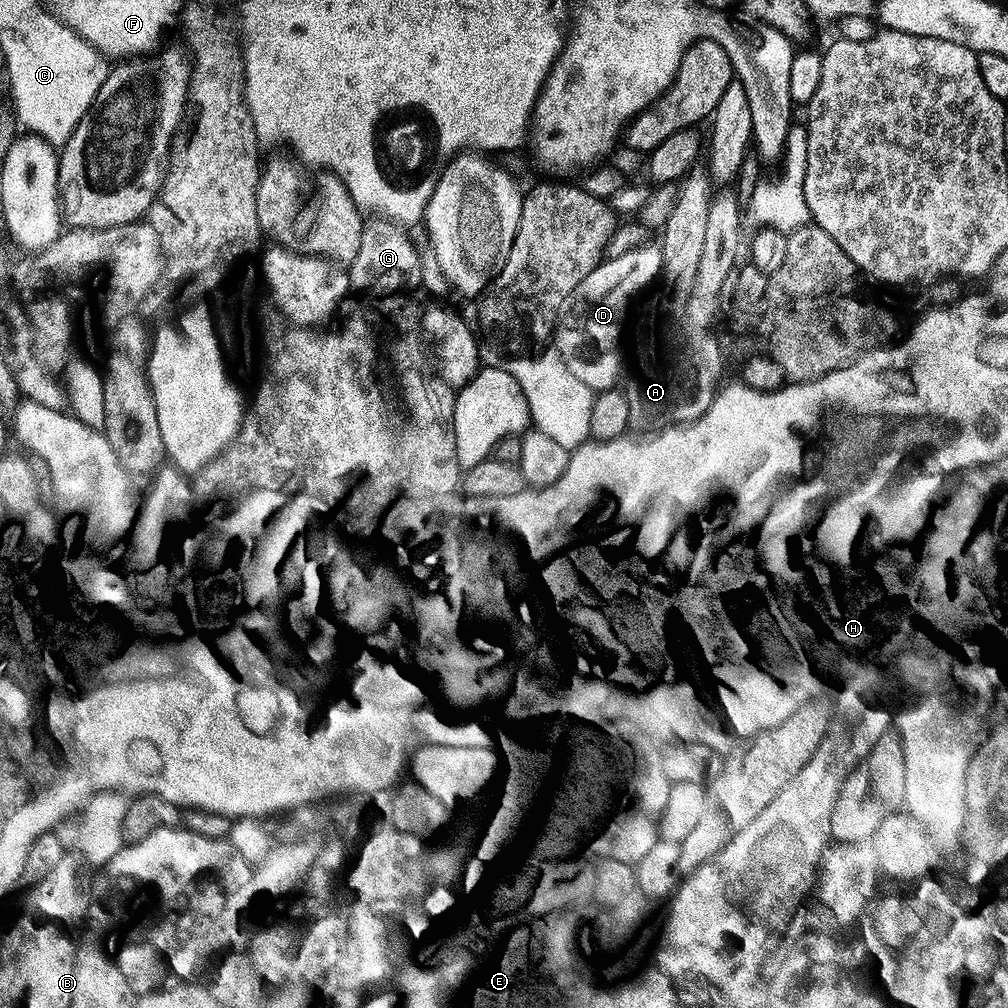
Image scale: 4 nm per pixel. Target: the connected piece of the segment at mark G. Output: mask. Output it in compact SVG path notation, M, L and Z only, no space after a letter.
M372 218L360 229L360 241L346 271L353 289L377 288L387 294L400 294L403 288L420 288L420 252L402 229L388 218Z

